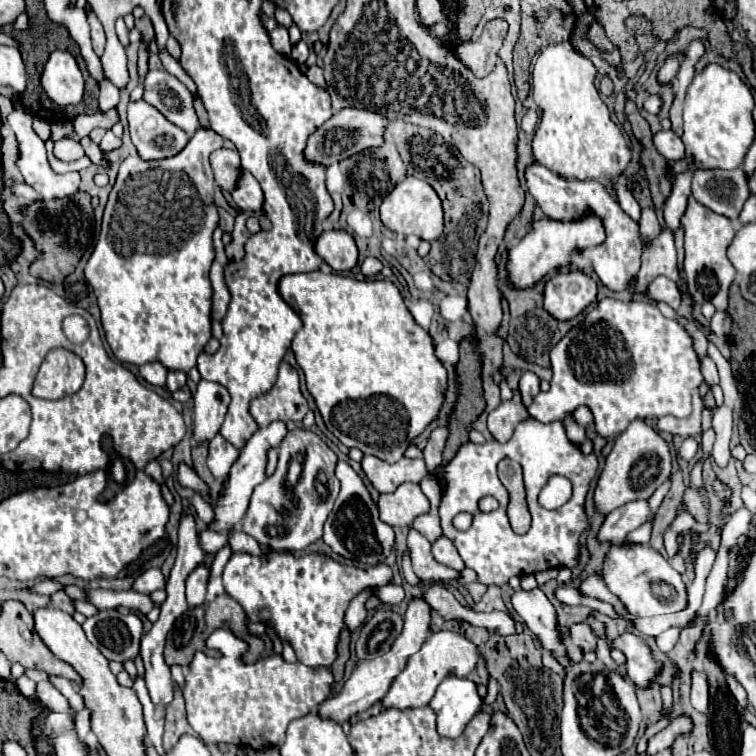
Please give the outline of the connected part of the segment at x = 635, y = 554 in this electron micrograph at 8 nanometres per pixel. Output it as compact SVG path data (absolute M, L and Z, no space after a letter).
M611 544L603 562L603 582L611 594L615 594L631 614L657 616L679 612L687 606L687 590L681 574L671 568L655 548L643 544Z

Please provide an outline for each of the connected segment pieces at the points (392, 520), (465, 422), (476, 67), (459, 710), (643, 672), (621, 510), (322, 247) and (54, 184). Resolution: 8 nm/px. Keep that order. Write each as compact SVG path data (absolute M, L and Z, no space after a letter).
M405 482L393 494L381 494L379 512L391 526L409 526L419 514L429 512L429 500L419 484Z
M471 340L461 342L461 358L457 362L459 380L461 380L461 396L455 408L455 416L449 424L449 440L443 452L443 464L447 466L457 450L469 442L467 428L479 418L485 410L483 398L483 384L481 384L481 356L477 352L477 344Z
M493 20L485 24L481 38L457 46L457 54L461 56L461 62L469 66L475 76L481 76L481 78L487 76L495 68L497 52L501 48L505 32L507 32L505 20Z
M447 676L429 702L437 714L437 730L445 738L461 736L467 722L481 710L481 704L477 684L457 676Z
M625 632L623 636L611 640L611 648L617 648L627 656L627 678L637 688L649 688L661 674L661 664L655 660L641 636Z
M647 500L627 502L625 506L619 506L611 514L607 514L607 518L599 530L599 540L621 542L629 532L633 532L641 524L645 524L647 516L649 516Z
M345 230L323 232L315 244L315 250L335 272L347 272L357 266L357 244Z
M17 106L9 116L7 116L7 122L9 126L13 128L17 140L19 140L19 150L21 150L21 158L19 158L19 170L23 174L23 180L35 188L45 200L51 200L51 198L67 198L67 196L73 196L77 190L79 190L79 172L69 172L69 174L55 174L47 162L47 150L45 150L45 142L33 132L31 128L31 114L27 110L23 110L21 106Z

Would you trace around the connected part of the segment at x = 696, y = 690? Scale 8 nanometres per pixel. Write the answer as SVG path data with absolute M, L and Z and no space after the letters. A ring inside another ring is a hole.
M693 672L693 686L691 686L691 702L693 708L699 712L709 712L709 684L703 672Z

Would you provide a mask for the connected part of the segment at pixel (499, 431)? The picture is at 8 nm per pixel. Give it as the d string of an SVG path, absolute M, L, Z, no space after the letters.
M515 390L513 398L507 400L507 402L501 402L491 414L489 414L489 420L487 420L487 426L489 426L489 432L493 434L493 438L497 442L509 442L509 438L513 436L513 430L515 426L525 420L529 414L527 414L527 408L521 400L521 394L519 390Z

